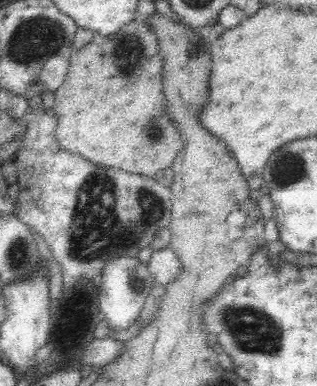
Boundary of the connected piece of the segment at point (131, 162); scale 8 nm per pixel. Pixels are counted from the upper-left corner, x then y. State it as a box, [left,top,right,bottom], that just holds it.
[53,17,183,179]

